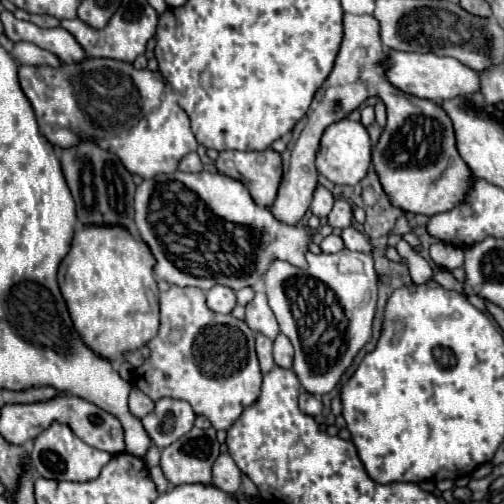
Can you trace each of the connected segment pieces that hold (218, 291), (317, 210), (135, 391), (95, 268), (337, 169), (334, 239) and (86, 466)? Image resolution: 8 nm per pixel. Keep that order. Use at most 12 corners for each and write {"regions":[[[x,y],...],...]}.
{"regions":[[[227,286],[207,292],[213,312],[229,314],[235,308],[235,292]],[[317,186],[311,212],[327,218],[333,208],[333,194]],[[137,386],[129,392],[129,410],[143,418],[153,412],[153,400]],[[83,226],[59,266],[77,334],[115,362],[159,330],[155,258]],[[343,118],[323,132],[317,170],[357,184],[371,166],[361,122]],[[341,236],[323,238],[321,252],[341,252],[345,248]],[[53,422],[35,438],[43,478],[89,482],[111,460]]]}

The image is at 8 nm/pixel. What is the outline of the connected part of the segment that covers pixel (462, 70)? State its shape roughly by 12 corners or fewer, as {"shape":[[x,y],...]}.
{"shape":[[385,50],[385,76],[405,94],[447,100],[479,90],[459,60]]}

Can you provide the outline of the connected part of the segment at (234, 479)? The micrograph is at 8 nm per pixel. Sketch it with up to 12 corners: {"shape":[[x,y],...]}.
{"shape":[[229,454],[213,464],[213,484],[227,494],[239,490],[241,470]]}

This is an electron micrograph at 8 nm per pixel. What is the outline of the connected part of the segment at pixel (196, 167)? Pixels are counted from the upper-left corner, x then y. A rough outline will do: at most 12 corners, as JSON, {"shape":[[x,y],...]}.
{"shape":[[195,152],[181,160],[179,170],[201,172],[199,156]]}

